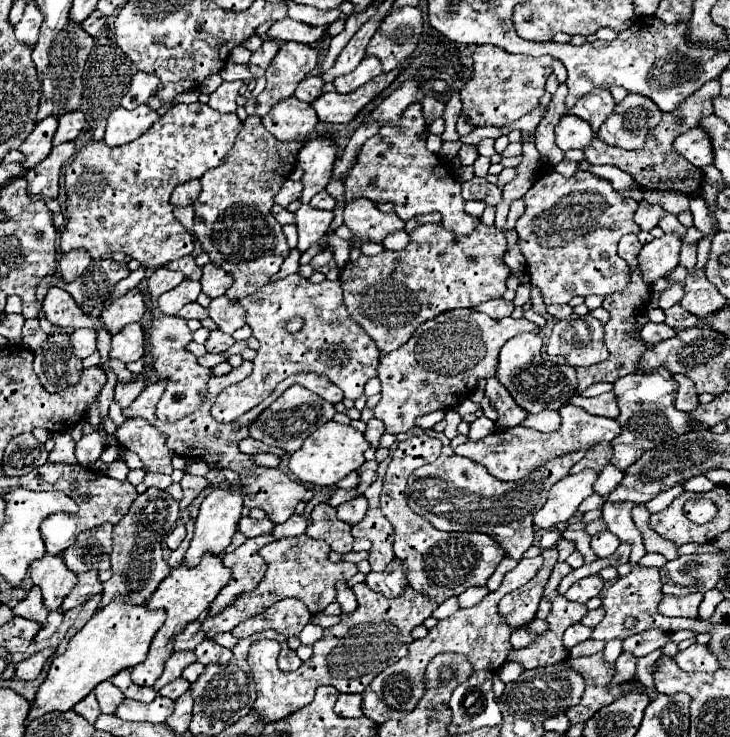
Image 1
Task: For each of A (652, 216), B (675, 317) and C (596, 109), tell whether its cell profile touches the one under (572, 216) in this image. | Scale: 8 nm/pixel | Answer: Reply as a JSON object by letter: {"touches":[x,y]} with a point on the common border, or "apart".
{"A":{"touches":[633,217]},"B":"apart","C":"apart"}

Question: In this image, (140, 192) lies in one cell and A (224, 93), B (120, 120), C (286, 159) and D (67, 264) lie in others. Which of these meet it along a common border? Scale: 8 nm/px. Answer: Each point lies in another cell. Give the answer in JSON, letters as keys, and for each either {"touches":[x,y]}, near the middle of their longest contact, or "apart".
{"A":{"touches":[219,111]},"B":{"touches":[132,140]},"C":{"touches":[228,152]},"D":{"touches":[79,249]}}

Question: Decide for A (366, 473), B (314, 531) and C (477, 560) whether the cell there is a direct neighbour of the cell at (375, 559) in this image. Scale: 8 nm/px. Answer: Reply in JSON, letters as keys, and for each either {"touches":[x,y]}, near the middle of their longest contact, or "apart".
{"A":{"touches":[373,481]},"B":{"touches":[351,531]},"C":{"touches":[384,513]}}

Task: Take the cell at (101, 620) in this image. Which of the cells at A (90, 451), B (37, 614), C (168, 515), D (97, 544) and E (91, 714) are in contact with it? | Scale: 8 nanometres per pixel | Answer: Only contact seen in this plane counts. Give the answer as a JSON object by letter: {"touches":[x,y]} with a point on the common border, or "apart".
{"A":"apart","B":"apart","C":{"touches":[112,599]},"D":"apart","E":{"touches":[81,699]}}

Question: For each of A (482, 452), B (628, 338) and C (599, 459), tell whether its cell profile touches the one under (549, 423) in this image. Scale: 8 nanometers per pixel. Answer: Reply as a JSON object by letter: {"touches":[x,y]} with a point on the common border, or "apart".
{"A":{"touches":[543,431]},"B":"apart","C":"apart"}

